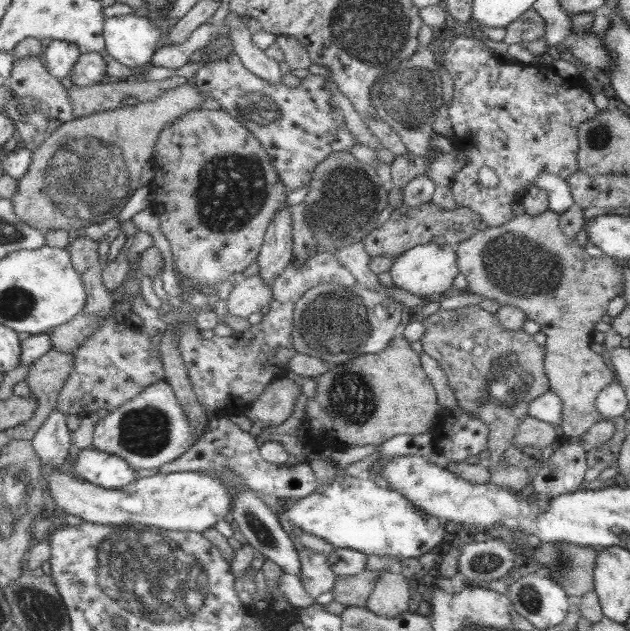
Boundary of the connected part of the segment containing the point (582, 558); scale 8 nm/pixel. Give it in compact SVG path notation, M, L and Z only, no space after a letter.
M537 543L533 551L533 558L543 566L543 572L547 577L550 580L555 580L556 584L564 589L571 601L577 601L594 588L595 578L593 572L597 549L570 543Z

